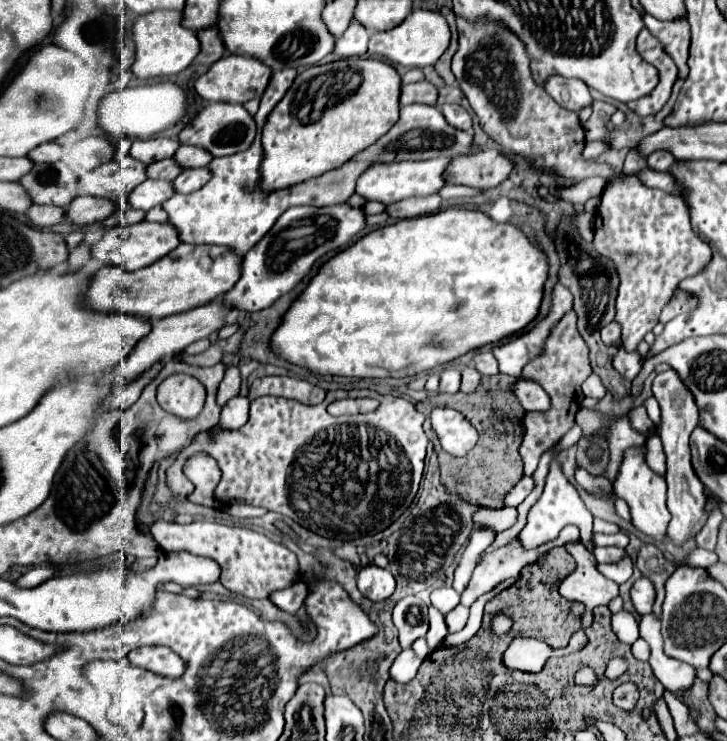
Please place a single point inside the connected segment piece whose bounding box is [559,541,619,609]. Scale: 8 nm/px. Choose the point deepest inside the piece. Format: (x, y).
(586, 585)

